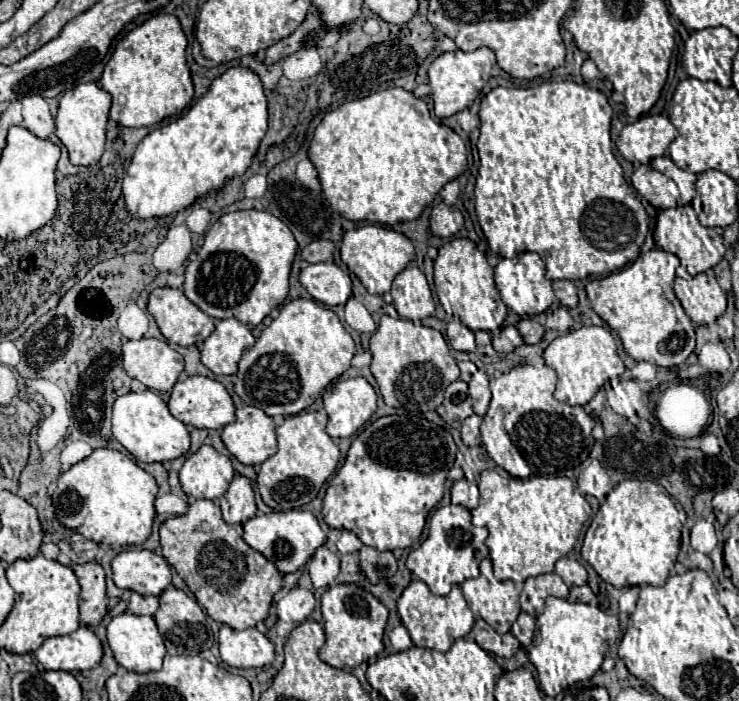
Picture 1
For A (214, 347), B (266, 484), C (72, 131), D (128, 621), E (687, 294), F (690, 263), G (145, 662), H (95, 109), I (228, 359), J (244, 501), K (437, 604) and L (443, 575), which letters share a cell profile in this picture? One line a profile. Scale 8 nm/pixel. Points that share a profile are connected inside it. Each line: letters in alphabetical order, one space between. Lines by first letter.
A I
B
C H
D G
E
F
J
K
L

